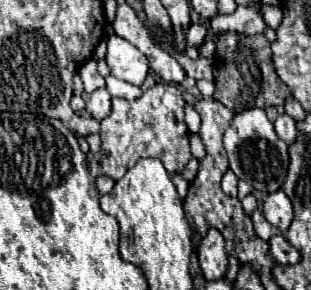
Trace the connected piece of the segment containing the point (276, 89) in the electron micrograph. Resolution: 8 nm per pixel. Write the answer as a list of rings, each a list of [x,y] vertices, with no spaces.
[[[226,32],[218,38],[216,54],[214,54],[214,68],[218,70],[216,78],[216,92],[214,98],[222,102],[228,110],[248,110],[248,108],[270,108],[284,104],[284,100],[290,96],[290,90],[282,80],[278,78],[274,66],[272,66],[272,54],[270,54],[270,42],[264,34],[236,34]]]

